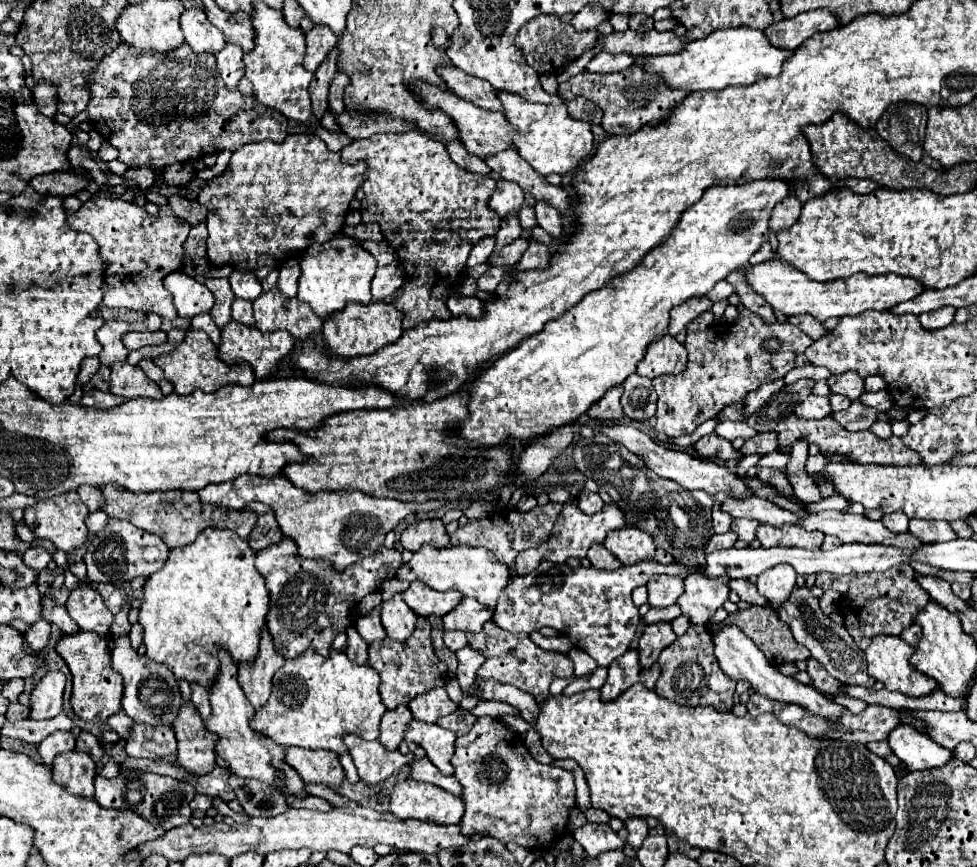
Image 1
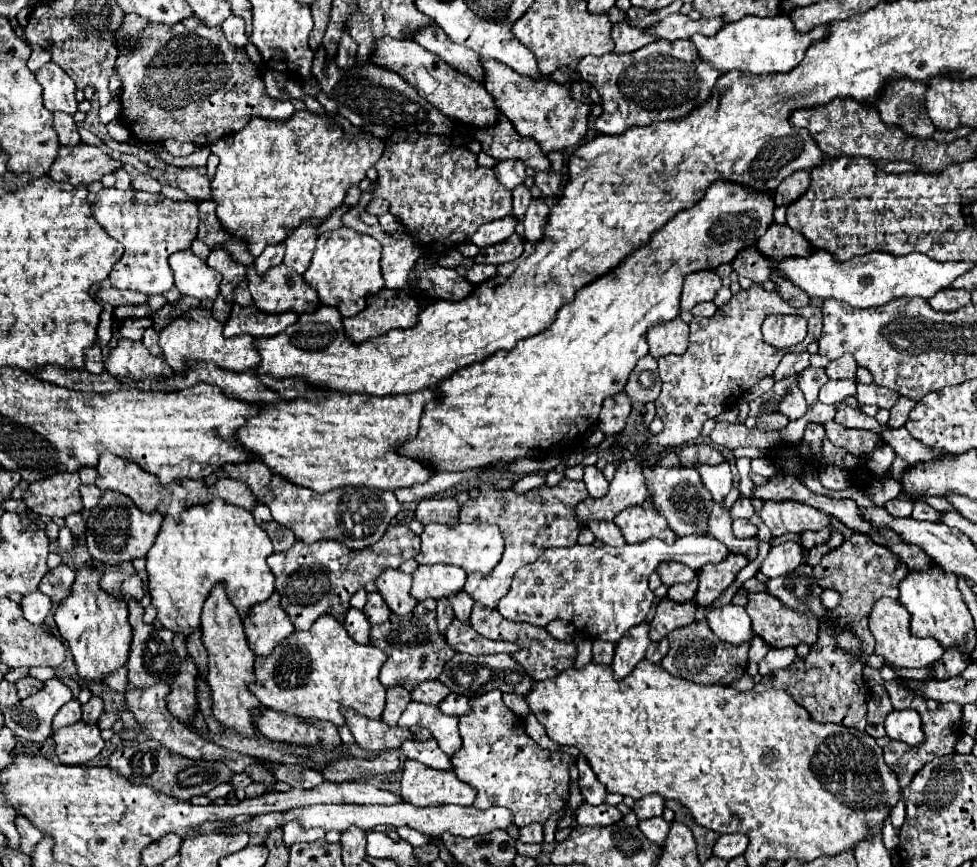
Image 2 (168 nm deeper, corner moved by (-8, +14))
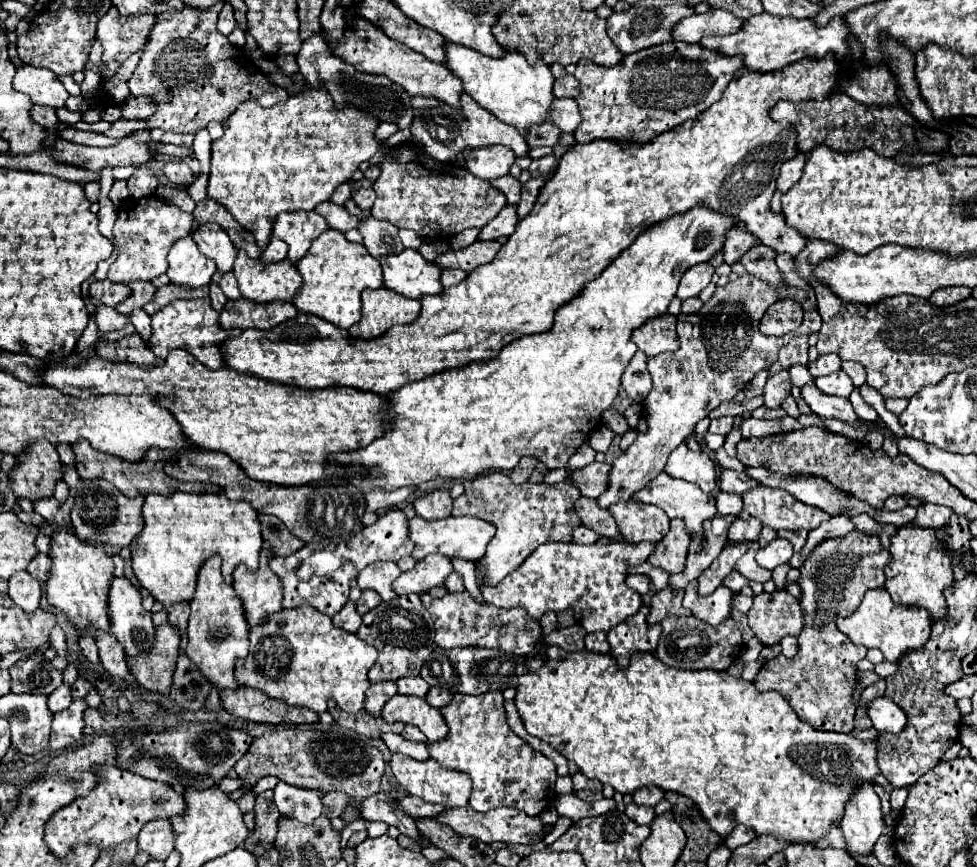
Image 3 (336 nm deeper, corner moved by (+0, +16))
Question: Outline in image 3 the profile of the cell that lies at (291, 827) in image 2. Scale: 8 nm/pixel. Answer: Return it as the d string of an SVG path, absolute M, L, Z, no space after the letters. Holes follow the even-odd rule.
M279 782L275 788L275 804L279 812L303 824L312 824L315 818L323 814L321 796L323 792L319 790L307 790L285 782Z

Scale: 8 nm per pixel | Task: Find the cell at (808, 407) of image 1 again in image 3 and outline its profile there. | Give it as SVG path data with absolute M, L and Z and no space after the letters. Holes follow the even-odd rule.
M843 370L833 372L833 374L825 376L825 378L815 378L815 384L817 384L817 388L821 392L825 392L829 396L841 396L841 398L849 398L849 394L855 388L851 378Z

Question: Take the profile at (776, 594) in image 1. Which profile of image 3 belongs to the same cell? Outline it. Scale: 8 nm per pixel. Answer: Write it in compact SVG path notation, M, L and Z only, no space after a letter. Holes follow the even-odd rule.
M775 538L773 542L769 542L767 546L763 546L755 560L761 568L767 568L767 570L775 570L779 564L787 564L789 558L793 556L793 546L789 540L785 538Z

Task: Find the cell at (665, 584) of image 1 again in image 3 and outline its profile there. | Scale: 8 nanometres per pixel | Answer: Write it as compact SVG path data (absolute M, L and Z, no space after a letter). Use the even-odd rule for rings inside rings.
M671 520L669 534L655 544L649 562L657 568L663 568L669 574L677 574L685 568L689 542L691 536L685 532L685 524L681 524L681 520Z

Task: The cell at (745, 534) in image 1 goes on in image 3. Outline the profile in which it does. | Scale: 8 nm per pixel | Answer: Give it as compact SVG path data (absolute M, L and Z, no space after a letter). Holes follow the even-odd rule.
M719 492L719 494L715 496L715 500L717 500L717 512L719 512L721 516L729 516L729 514L737 516L737 514L741 512L743 500L741 500L739 494L733 494L733 492Z

